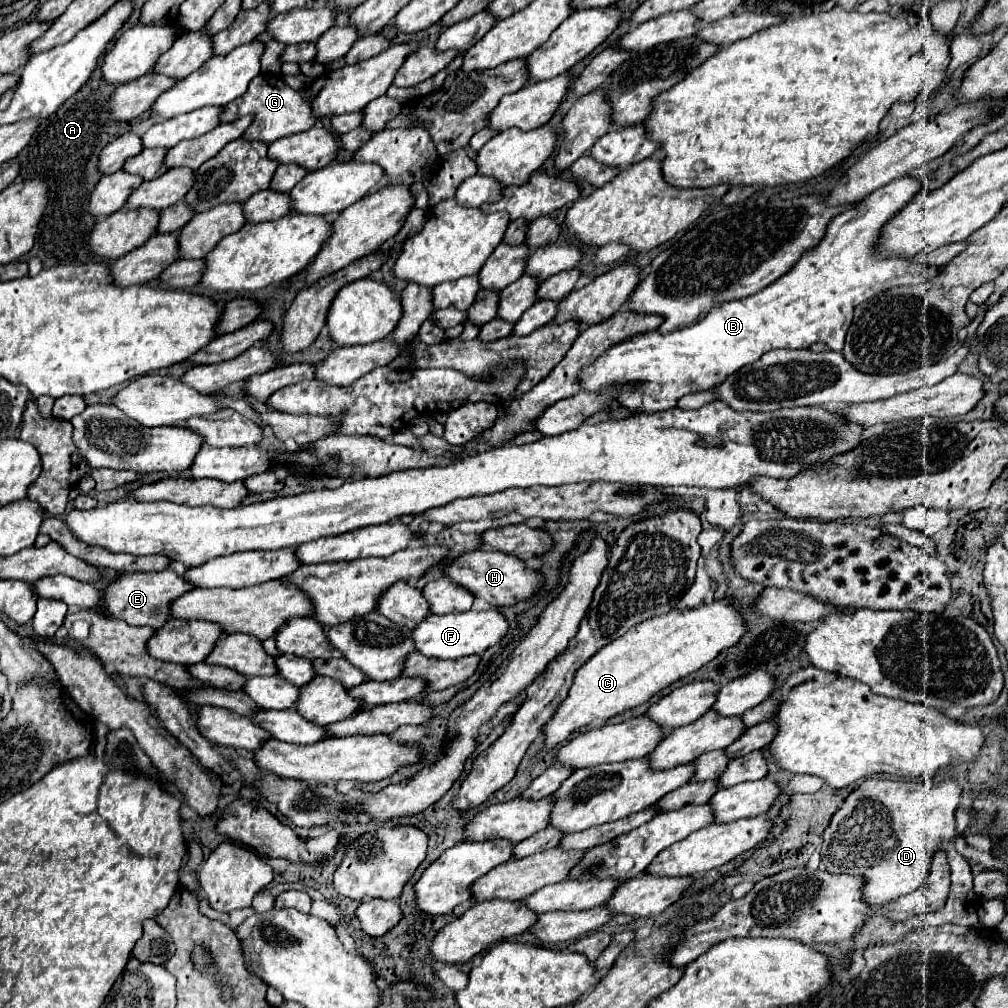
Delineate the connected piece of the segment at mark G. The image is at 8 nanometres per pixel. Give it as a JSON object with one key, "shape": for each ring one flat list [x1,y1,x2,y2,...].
{"shape":[[263,73,257,75,249,83,249,89,245,91,245,95,241,95,239,99,225,105,221,123,235,121,235,119,239,119,247,113,253,113,255,121,243,133,243,139,249,139,249,141,257,139,257,141,263,141,263,143,273,143,281,137,307,131,319,121,319,117,315,117,315,113,311,111,311,101,307,99,307,91,303,91,303,89,295,91,279,75,263,75]]}

